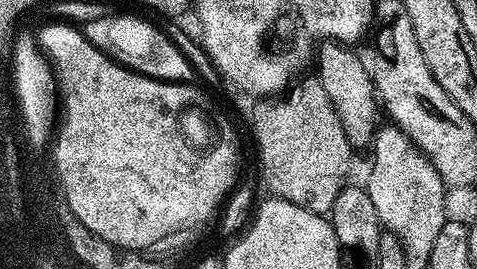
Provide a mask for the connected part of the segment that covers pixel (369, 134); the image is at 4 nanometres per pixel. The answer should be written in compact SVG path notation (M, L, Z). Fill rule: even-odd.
M325 41L319 46L314 57L314 65L320 68L318 80L330 95L330 103L334 103L334 111L342 123L342 131L352 145L353 150L367 150L376 137L378 122L382 117L382 109L378 104L376 84L372 81L369 66L360 62L360 57L355 53L355 48L339 41Z

